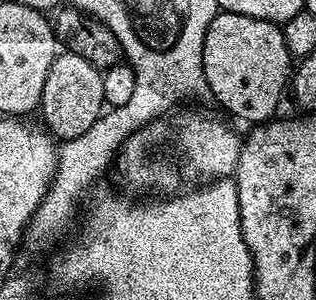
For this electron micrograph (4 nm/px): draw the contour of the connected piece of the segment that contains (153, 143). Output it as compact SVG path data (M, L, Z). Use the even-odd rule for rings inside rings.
M185 108L174 109L139 127L121 145L115 170L117 166L127 181L138 182L145 190L158 190L161 196L173 196L182 189L181 182L190 182L190 187L197 188L236 175L242 135L237 135L220 113L181 109ZM161 158L169 159L164 162ZM164 166L169 170L164 170Z

